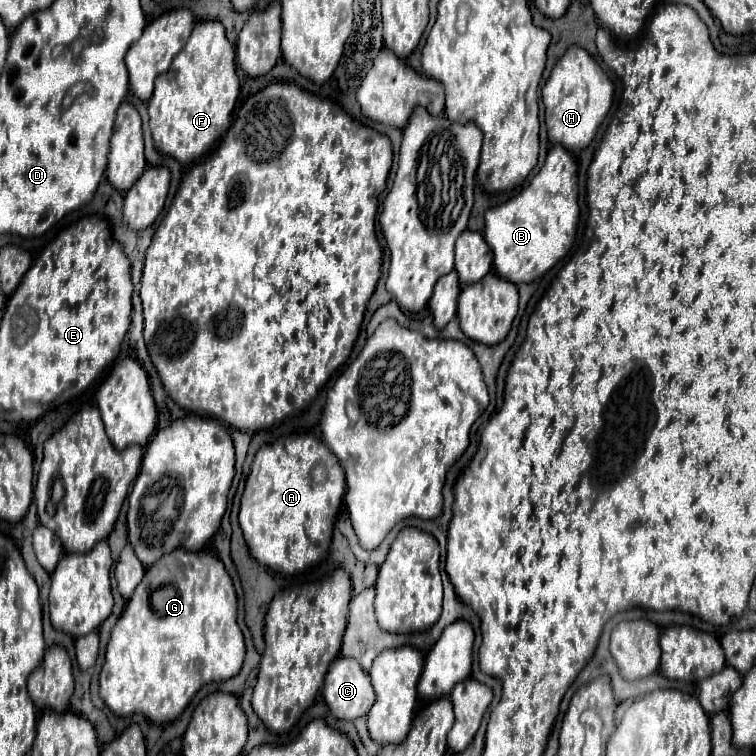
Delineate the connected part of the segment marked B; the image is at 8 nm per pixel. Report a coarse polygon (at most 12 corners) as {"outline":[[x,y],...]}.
{"outline":[[553,146],[487,210],[497,276],[533,282],[571,248],[577,164]]}

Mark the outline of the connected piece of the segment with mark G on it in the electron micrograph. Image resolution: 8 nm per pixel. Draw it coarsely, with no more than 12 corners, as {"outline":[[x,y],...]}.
{"outline":[[177,548],[117,620],[99,696],[175,722],[237,676],[237,596]]}

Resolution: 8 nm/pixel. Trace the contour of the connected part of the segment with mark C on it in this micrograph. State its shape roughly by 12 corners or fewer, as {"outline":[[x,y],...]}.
{"outline":[[333,660],[321,694],[337,720],[361,718],[375,702],[369,674]]}

